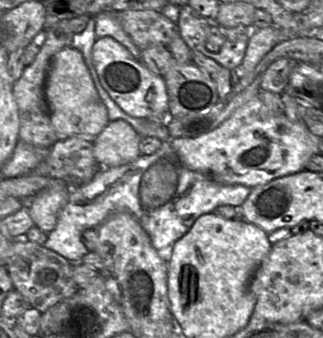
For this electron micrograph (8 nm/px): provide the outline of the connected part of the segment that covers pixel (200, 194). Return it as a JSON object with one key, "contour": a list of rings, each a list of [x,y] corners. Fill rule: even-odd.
{"contour":[[[91,18],[86,28],[73,36],[71,47],[83,54],[98,94],[107,107],[110,122],[124,120],[141,139],[158,138],[163,144],[152,155],[140,155],[135,161],[118,167],[102,168],[86,185],[70,188],[68,201],[58,213],[57,226],[48,233],[48,239],[43,246],[62,255],[72,264],[81,263],[82,258],[89,252],[82,242],[83,231],[97,228],[115,213],[132,214],[159,252],[173,246],[200,216],[213,213],[221,205],[240,207],[252,191],[252,188],[242,184],[221,184],[207,174],[188,169],[171,146],[167,125],[148,118],[132,117],[124,112],[104,89],[94,67],[92,49],[96,39],[95,20]]]}

